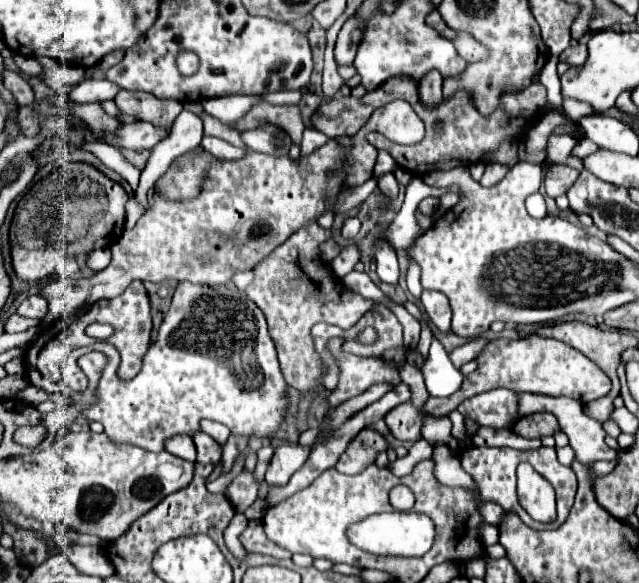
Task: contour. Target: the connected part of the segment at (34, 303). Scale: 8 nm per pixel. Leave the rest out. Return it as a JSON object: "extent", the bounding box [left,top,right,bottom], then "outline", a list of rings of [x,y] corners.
{"extent":[17,295,47,319],"outline":[[[31,295],[31,297],[27,297],[19,307],[17,307],[17,313],[21,315],[21,317],[31,317],[31,319],[43,319],[45,315],[47,315],[47,301],[45,301],[45,297],[41,297],[41,295]]]}

